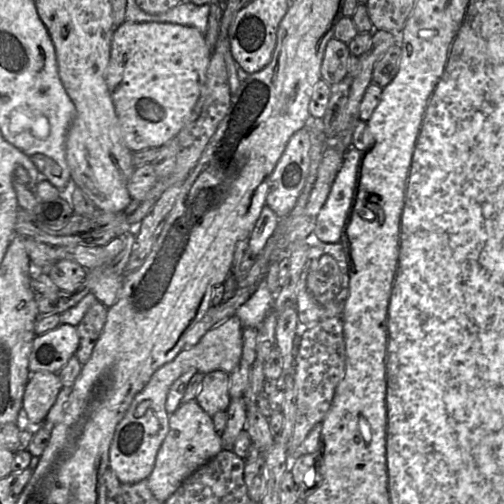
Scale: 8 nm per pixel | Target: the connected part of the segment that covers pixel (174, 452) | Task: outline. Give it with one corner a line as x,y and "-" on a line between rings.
196,402
181,403
169,417
169,431
157,453
148,486
157,500
165,503
168,498
197,469
222,451
222,445
210,417

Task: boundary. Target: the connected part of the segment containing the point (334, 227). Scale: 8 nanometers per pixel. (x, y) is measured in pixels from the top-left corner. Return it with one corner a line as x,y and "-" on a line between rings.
350,147
329,195
317,217
312,238
316,243
343,244
344,227
354,198
361,150

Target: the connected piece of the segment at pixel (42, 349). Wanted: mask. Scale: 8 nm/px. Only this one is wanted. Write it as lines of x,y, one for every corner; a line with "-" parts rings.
59,324
55,329
35,336
29,355
28,368
31,373
59,373
75,355
79,346
77,327

